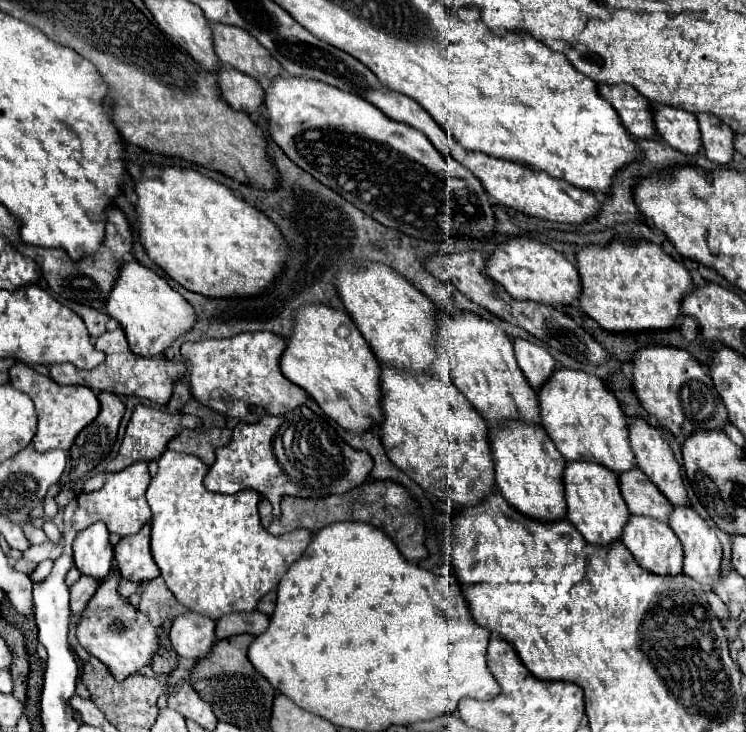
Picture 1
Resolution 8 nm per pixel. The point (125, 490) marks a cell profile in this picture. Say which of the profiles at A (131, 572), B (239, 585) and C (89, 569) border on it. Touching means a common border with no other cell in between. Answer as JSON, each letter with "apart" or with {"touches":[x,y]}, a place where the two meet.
{"A":{"touches":[137,531]},"B":{"touches":[147,501]},"C":{"touches":[94,523]}}

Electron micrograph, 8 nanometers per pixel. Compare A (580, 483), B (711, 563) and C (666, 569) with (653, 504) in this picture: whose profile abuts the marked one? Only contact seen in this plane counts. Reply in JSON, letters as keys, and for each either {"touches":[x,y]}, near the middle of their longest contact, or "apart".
{"A":{"touches":[623,497]},"B":{"touches":[670,514]},"C":{"touches":[650,517]}}

